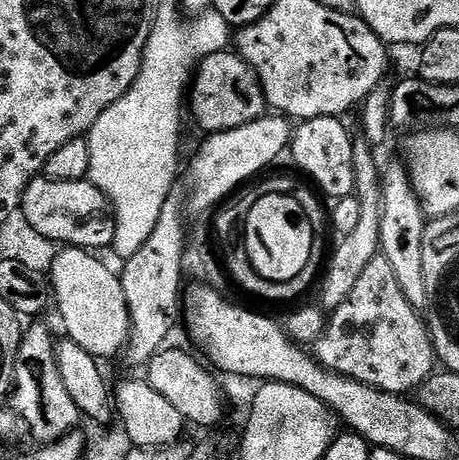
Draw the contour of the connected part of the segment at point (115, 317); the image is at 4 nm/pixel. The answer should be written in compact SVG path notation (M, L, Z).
M67 247L49 266L49 278L53 288L53 299L59 303L59 315L63 318L63 327L66 338L72 339L81 349L85 349L96 360L111 359L115 354L122 352L127 346L128 339L131 338L131 318L129 309L125 301L125 289L123 288L122 278L115 275L99 259L94 259L90 250L81 247Z

